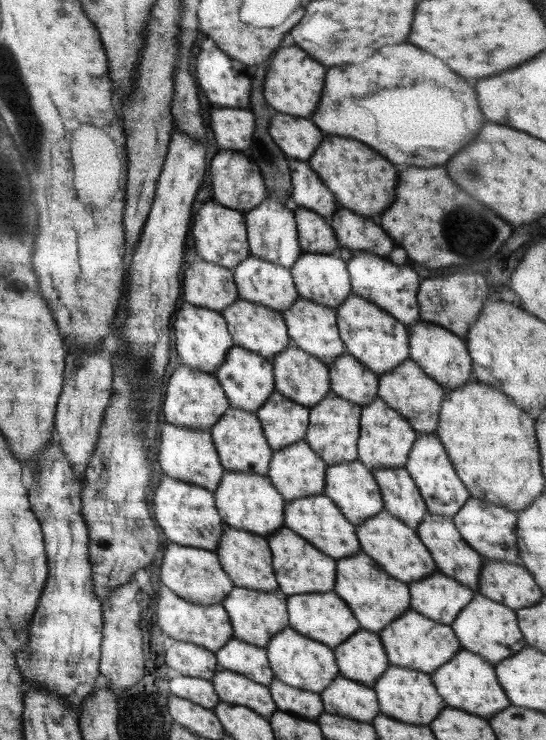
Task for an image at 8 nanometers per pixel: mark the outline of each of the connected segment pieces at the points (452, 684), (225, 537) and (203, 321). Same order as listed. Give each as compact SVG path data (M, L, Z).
M460 649L453 659L441 665L430 676L437 694L443 698L443 702L449 708L463 710L463 712L479 716L483 720L489 720L499 710L507 708L507 698L505 698L501 686L497 684L493 666L489 666L483 658L479 658L472 652Z
M223 526L223 534L219 539L217 559L220 568L227 574L236 588L247 588L247 590L259 590L259 592L273 592L277 590L277 582L271 570L271 554L267 548L267 542L261 536L249 536L247 532L233 530L233 528Z
M185 302L173 314L173 336L175 352L181 359L181 364L207 374L213 374L219 368L227 351L234 345L220 313Z

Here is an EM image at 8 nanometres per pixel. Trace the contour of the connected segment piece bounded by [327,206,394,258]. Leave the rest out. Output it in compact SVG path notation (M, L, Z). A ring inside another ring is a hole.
M338 206L327 223L335 233L339 247L348 248L352 253L368 252L387 258L393 250L394 242L380 226L346 208Z

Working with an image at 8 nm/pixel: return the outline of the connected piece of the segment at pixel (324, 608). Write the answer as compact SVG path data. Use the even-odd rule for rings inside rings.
M333 592L327 594L307 594L307 596L289 596L287 598L288 627L327 648L333 649L351 636L359 626L351 616L349 608Z

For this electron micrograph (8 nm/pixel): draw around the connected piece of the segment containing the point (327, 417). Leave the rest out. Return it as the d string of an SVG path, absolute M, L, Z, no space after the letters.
M332 394L323 397L315 406L308 408L308 427L304 434L307 446L327 465L357 461L359 417L362 407Z

